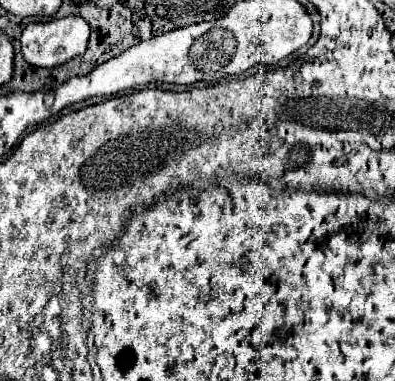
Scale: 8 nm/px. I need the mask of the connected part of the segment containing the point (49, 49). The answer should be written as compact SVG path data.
M65 16L65 18L45 20L45 22L29 22L21 34L21 52L31 66L55 68L87 50L89 32L91 28L81 16Z

